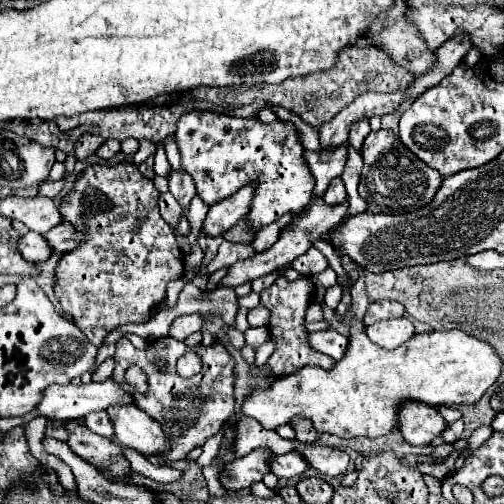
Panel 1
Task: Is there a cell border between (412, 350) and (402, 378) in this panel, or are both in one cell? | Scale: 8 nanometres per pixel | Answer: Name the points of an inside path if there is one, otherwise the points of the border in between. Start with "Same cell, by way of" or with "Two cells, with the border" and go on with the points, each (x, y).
Same cell, by way of (410, 365)

